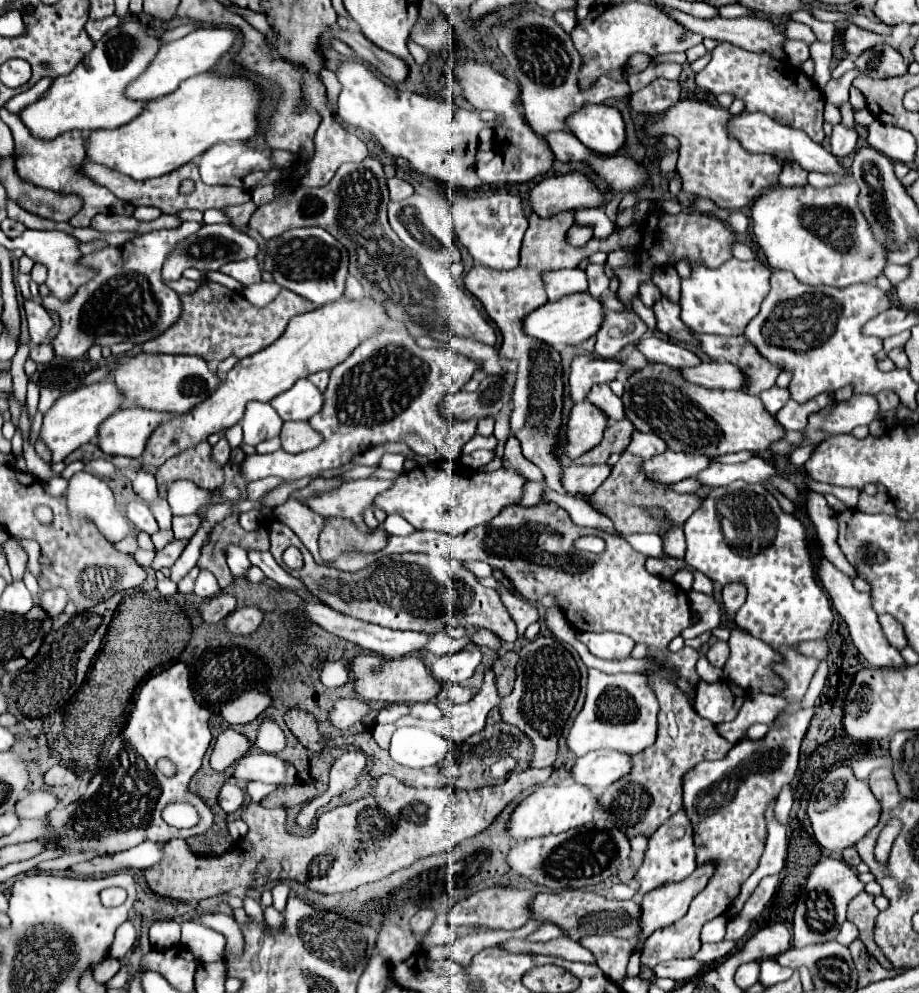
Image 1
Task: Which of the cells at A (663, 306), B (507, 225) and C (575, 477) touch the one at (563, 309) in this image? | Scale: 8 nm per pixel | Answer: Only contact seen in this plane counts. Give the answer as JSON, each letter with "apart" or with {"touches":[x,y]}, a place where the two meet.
{"A":"apart","B":"apart","C":"apart"}

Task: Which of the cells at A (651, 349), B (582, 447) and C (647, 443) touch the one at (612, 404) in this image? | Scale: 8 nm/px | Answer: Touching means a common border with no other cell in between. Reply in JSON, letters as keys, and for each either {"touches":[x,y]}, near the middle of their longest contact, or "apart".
{"A":"apart","B":{"touches":[599,409]},"C":"apart"}

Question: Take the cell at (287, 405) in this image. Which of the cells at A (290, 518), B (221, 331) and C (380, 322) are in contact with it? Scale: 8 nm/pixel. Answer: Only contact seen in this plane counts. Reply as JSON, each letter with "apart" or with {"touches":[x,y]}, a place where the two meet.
{"A":"apart","B":"apart","C":{"touches":[288,389]}}

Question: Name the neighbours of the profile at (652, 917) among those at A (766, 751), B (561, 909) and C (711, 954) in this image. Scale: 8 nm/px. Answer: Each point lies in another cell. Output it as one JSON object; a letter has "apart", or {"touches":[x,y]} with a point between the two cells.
{"A":{"touches":[688,905]},"B":{"touches":[640,921]},"C":"apart"}

